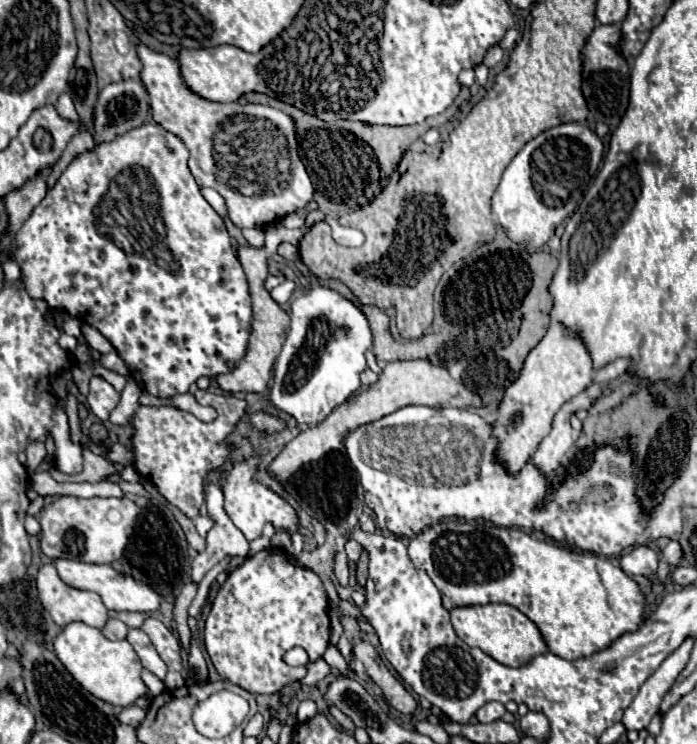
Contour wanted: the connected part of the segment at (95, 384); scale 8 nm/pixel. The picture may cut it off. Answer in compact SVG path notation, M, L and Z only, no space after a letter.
M93 377L91 379L91 391L89 391L89 409L101 419L109 419L109 413L117 407L119 393L103 379Z

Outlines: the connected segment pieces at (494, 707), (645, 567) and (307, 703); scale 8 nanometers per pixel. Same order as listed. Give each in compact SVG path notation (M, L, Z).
M491 701L491 703L483 705L483 707L475 713L475 717L477 717L479 723L491 723L491 721L501 719L503 713L505 713L505 707L503 707L501 703L497 703L497 701Z
M637 545L621 557L621 569L627 575L643 575L649 579L655 577L657 563L659 563L657 551L653 551L647 545Z
M303 699L297 707L297 719L303 723L305 719L311 719L317 713L317 705L313 699Z

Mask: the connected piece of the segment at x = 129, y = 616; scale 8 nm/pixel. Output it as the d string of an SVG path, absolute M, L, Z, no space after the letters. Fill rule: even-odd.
M109 611L109 617L117 617L121 619L127 627L139 627L147 615L141 615L141 613L115 613L115 611Z

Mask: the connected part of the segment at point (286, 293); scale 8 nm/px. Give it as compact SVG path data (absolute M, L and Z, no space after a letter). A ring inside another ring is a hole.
M287 279L287 281L283 281L279 287L275 287L273 297L275 297L279 303L283 303L283 301L287 301L287 299L293 295L293 289L295 289L295 283Z

